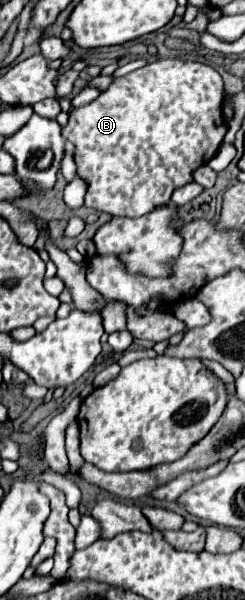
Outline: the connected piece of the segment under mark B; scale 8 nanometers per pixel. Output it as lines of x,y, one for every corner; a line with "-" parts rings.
164,58
164,60
156,60
156,62
150,62
146,64
144,68
138,68
122,78
116,78
108,90
104,90
96,100
92,100
90,104
78,108
78,110
72,110
70,112
70,120
66,124
66,128
62,130
62,134
74,142
76,146
76,166
78,166
78,176
82,176
86,182
88,182
88,192
86,192
86,198
84,198
84,206
92,206
96,210
102,210
106,214
112,214
112,216
130,216
130,218
136,218
136,216
142,216
150,210
154,210
156,206
162,206
162,204
168,204
170,202
170,196
172,196
172,190
182,186
182,184
188,184
192,180
192,170
196,170
198,166
206,164
218,150
226,130
228,130
228,124
226,124
226,118
222,114
222,102
224,102
224,82
222,82
222,76
208,64
200,64
200,62
190,62
190,60
180,60
180,58

